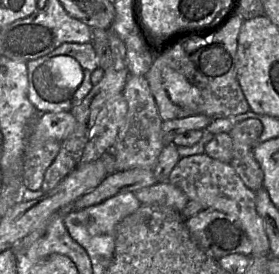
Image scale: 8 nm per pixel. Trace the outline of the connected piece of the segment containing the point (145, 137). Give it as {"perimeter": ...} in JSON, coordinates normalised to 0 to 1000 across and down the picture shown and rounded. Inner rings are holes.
{"perimeter":[[[466,274],[448,303],[437,343],[455,372],[455,412],[401,544],[412,573],[412,624],[444,624],[477,613],[548,617],[566,573],[588,540],[570,423],[552,358],[516,277]]]}

